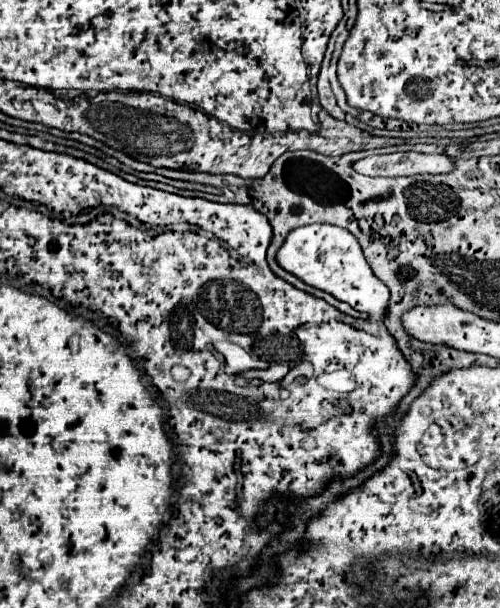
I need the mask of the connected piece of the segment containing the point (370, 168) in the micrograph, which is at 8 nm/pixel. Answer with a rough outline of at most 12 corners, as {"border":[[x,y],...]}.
{"border":[[393,153],[361,159],[371,177],[449,173],[453,161],[437,153]]}

